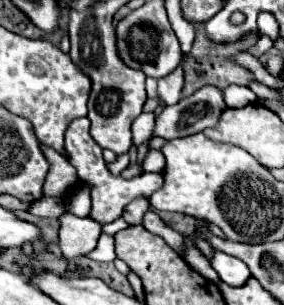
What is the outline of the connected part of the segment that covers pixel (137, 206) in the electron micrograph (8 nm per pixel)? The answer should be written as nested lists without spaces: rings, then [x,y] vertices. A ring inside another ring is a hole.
[[[137,197],[137,199],[133,199],[133,201],[125,207],[123,219],[129,221],[129,225],[137,225],[137,223],[141,223],[141,217],[143,217],[143,213],[145,213],[147,209],[149,209],[149,201],[147,201],[145,197]]]

